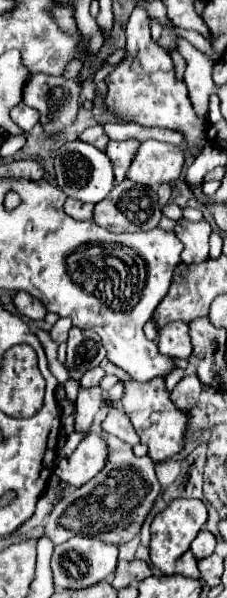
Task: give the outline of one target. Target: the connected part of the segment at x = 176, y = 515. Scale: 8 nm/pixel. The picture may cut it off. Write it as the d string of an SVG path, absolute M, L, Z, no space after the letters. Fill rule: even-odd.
M174 499L164 511L160 511L152 525L152 541L150 541L150 561L154 567L158 567L164 575L190 575L194 579L200 579L200 571L196 567L196 557L186 555L190 549L192 539L198 535L198 531L204 527L208 519L206 505L200 499ZM184 555L184 559L180 559Z

